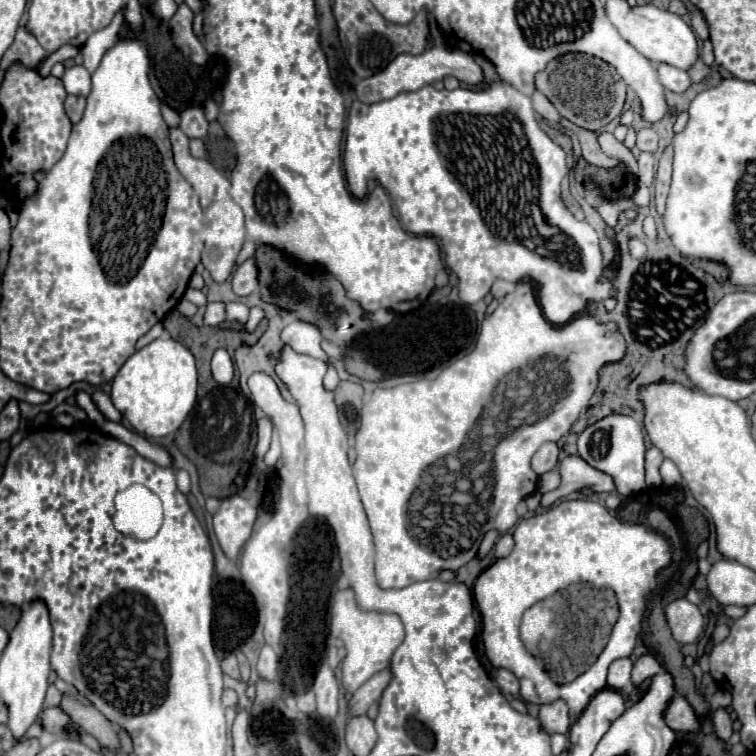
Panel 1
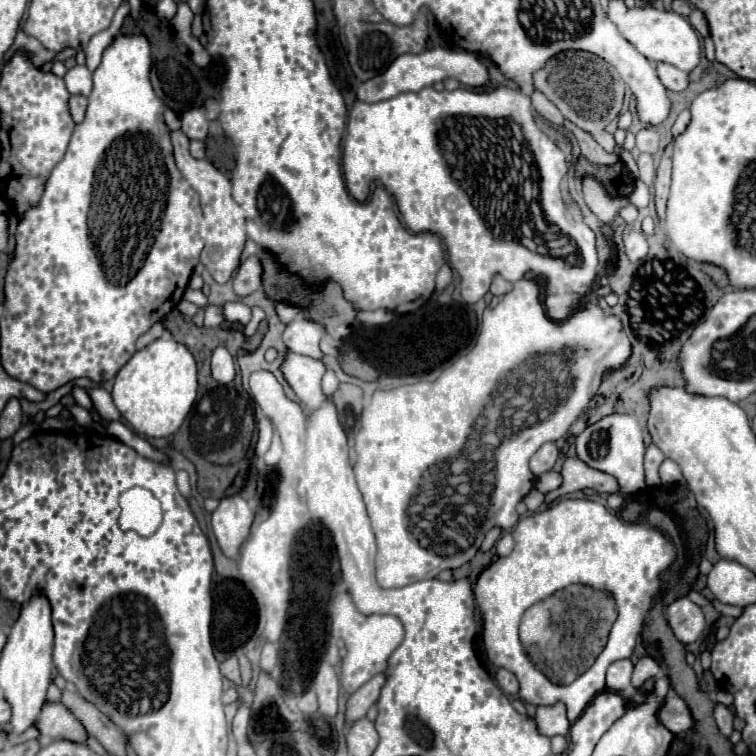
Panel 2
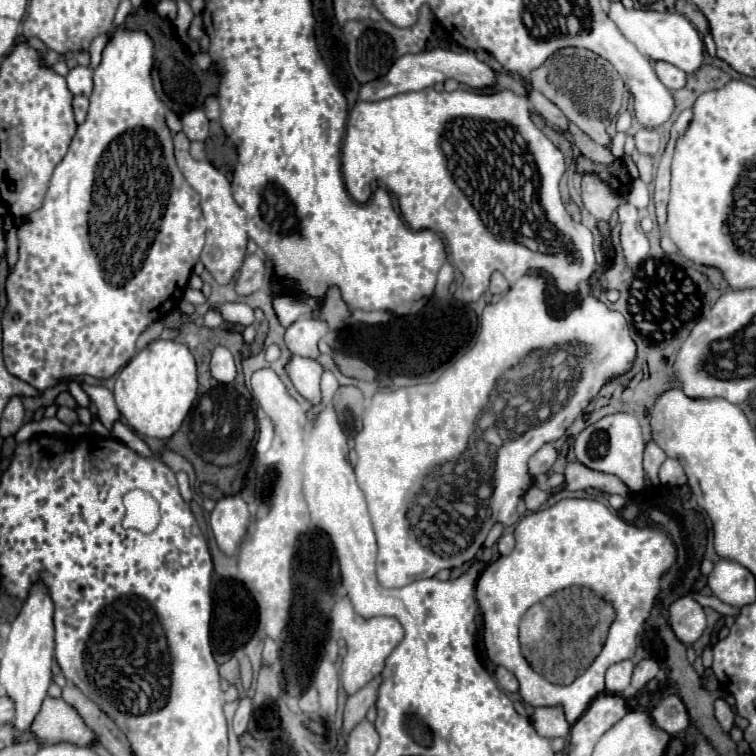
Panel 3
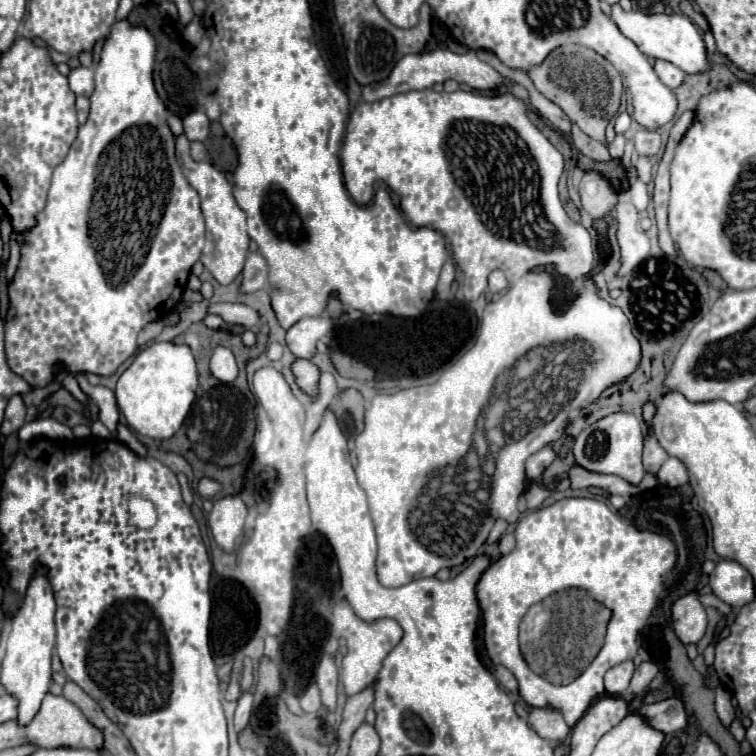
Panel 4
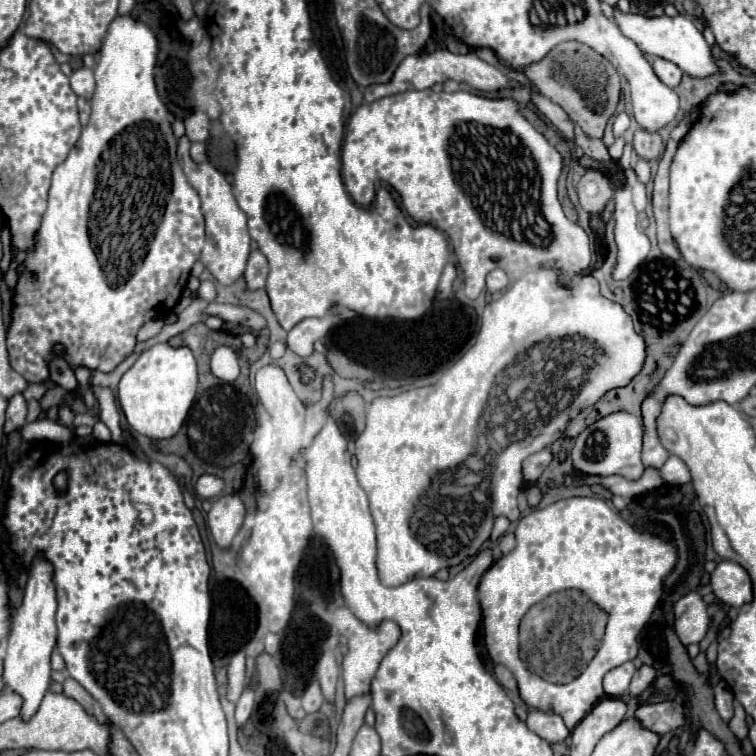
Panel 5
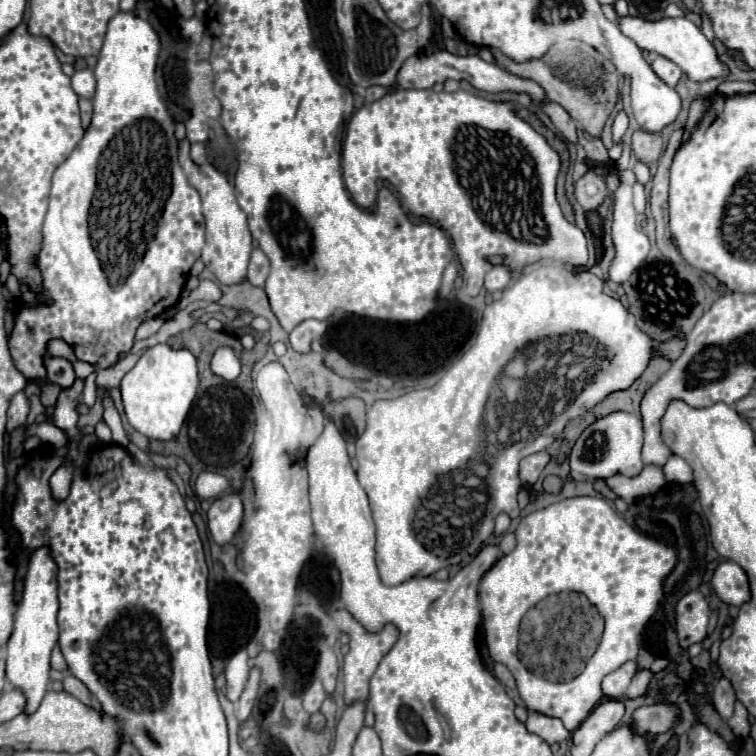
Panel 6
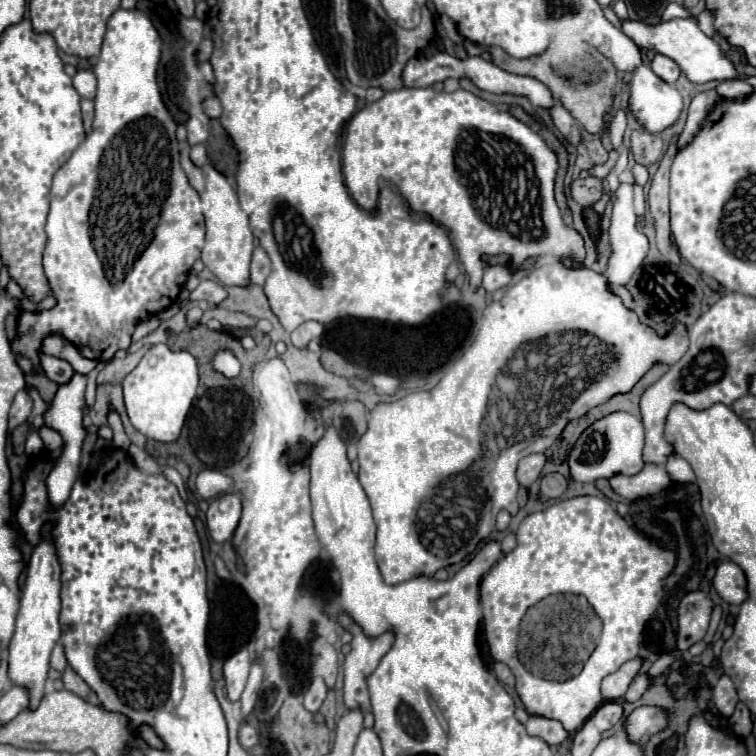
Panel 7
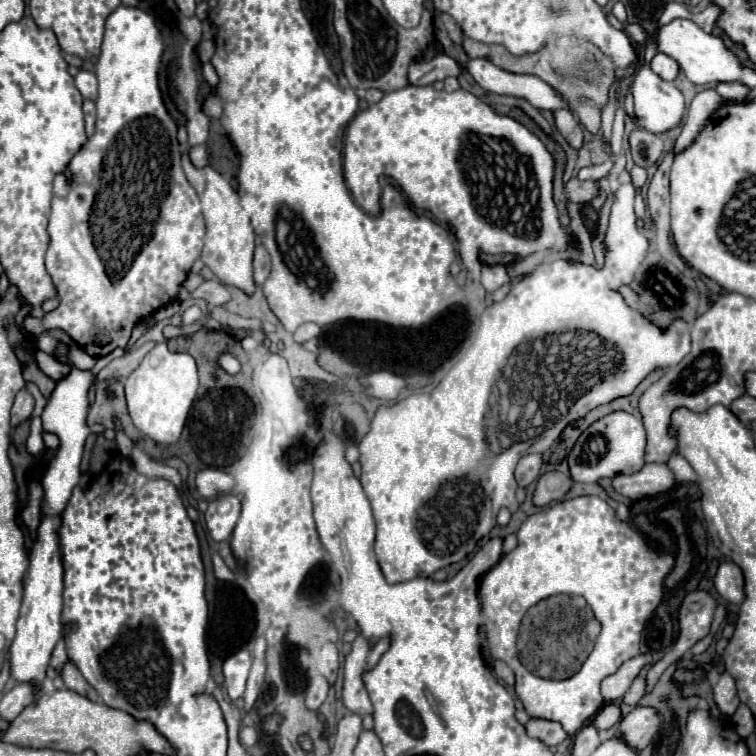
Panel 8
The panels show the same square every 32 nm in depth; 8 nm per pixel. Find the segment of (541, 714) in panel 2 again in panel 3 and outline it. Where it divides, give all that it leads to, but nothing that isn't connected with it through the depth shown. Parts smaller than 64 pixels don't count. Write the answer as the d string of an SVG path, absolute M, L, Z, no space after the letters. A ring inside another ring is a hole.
M562 706L536 708L534 716L532 716L532 724L534 724L536 732L544 738L556 738L556 736L566 738L570 732L570 724L566 722Z

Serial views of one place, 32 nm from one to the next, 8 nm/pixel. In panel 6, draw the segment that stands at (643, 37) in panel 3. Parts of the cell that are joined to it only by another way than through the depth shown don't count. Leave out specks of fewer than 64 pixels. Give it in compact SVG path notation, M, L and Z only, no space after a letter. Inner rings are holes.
M618 16L618 24L622 34L632 38L636 46L648 54L658 54L682 68L682 72L696 82L708 80L708 78L718 78L726 76L728 68L718 60L714 46L706 40L706 36L700 32L700 28L686 16L680 18L660 18L660 20L644 20L640 16Z

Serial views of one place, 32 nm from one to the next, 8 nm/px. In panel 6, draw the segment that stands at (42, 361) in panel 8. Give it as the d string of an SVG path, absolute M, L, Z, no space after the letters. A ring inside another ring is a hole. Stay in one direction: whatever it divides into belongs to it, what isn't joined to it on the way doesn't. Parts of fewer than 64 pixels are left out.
M46 356L44 360L46 364L46 370L48 370L48 380L62 386L62 388L70 388L76 380L76 374L74 374L74 368L68 360L64 358L52 358L52 356Z

